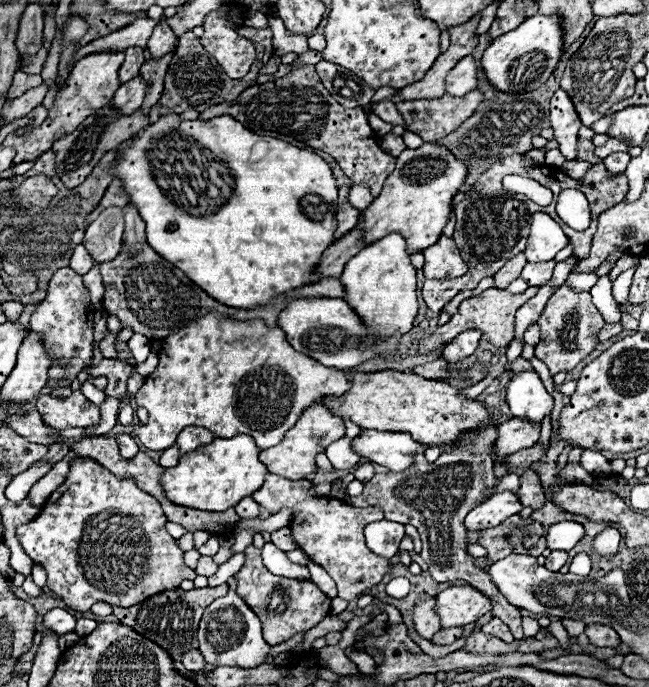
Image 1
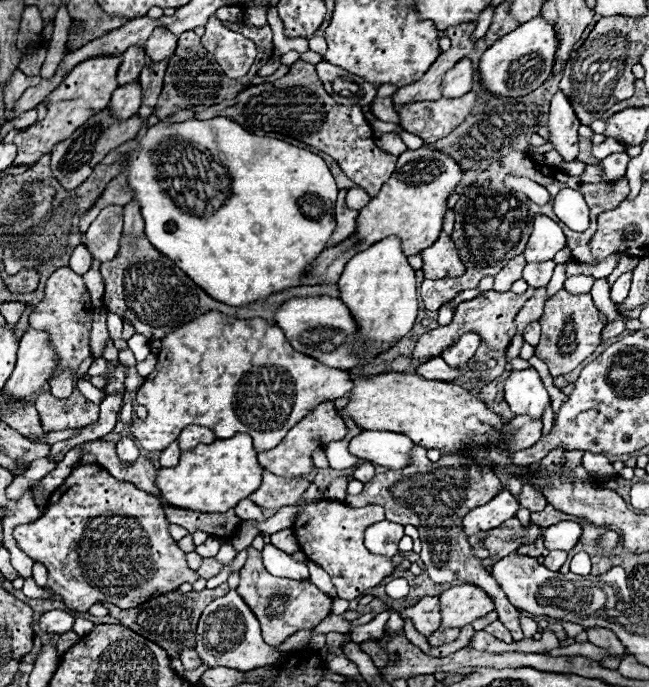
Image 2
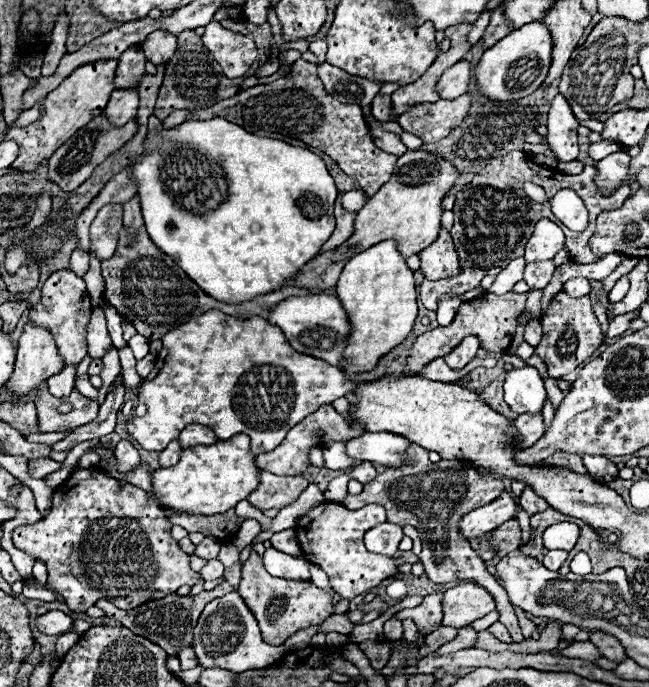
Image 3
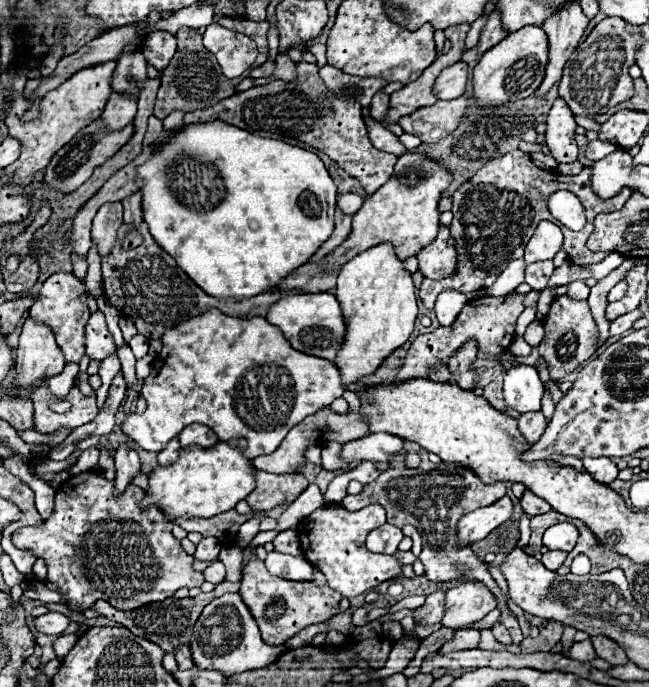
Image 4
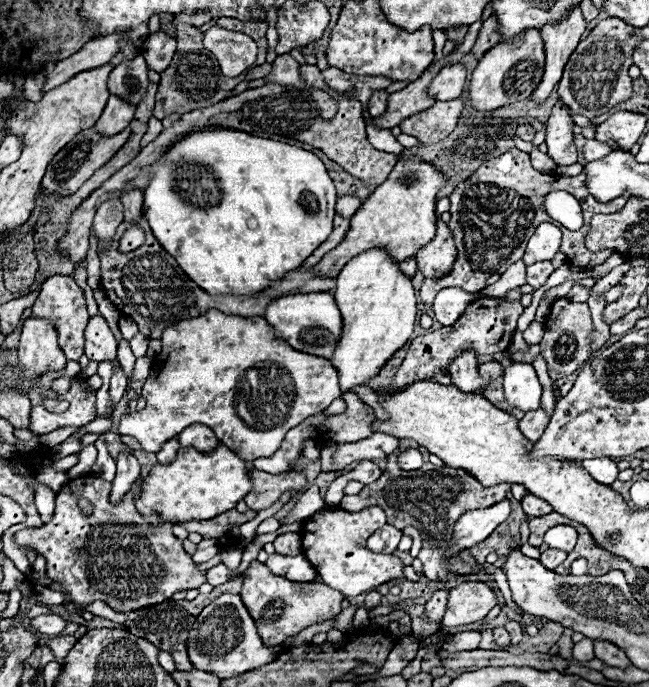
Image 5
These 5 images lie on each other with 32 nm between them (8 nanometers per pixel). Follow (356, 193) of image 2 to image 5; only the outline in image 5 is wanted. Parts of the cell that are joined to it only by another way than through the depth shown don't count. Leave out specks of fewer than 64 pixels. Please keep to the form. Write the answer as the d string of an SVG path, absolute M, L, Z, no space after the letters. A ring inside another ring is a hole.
M340 196L338 202L336 202L336 212L346 214L346 218L350 218L360 206L362 206L360 198L356 198L356 196Z

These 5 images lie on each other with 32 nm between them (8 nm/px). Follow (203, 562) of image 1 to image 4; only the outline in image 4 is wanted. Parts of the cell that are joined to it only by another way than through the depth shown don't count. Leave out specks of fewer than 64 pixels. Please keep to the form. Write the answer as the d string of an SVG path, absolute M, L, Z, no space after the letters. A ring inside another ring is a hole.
M212 562L208 568L202 570L202 574L204 574L204 578L206 578L208 582L220 584L220 582L224 582L226 570L224 570L224 564L222 564L222 562Z

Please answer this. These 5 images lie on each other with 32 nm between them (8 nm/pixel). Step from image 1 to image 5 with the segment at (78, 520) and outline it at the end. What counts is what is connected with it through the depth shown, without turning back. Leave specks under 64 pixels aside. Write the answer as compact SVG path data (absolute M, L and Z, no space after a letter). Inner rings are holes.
M82 474L62 486L56 494L56 510L50 522L40 528L26 528L14 534L14 542L18 546L32 548L38 556L46 558L48 578L60 586L60 590L68 596L68 600L80 608L90 606L96 600L102 600L114 610L138 610L142 606L150 606L154 602L164 602L178 590L192 590L206 582L204 572L196 570L192 556L188 556L182 548L182 540L172 534L170 522L162 522L158 526L150 526L144 516L136 510L134 500L138 498L138 486L130 488L118 504L110 502L112 482L106 482L94 474ZM80 500L88 500L92 504L92 514L86 516L78 506Z

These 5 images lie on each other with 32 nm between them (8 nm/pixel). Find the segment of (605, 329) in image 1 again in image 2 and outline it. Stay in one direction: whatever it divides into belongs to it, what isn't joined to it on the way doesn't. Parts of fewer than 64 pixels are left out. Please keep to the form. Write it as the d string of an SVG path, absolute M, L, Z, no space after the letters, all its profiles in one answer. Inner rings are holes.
M618 318L616 322L610 322L610 324L604 326L604 330L602 330L602 340L608 340L608 338L612 338L612 336L618 336L622 330L624 330L624 318Z

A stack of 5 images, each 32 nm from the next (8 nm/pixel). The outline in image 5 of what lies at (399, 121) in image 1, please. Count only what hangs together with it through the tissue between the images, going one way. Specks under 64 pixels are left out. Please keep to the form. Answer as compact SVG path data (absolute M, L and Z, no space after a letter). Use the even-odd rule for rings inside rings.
M386 90L374 92L368 102L368 110L370 110L372 118L380 118L386 112L386 106L388 106L388 92Z

